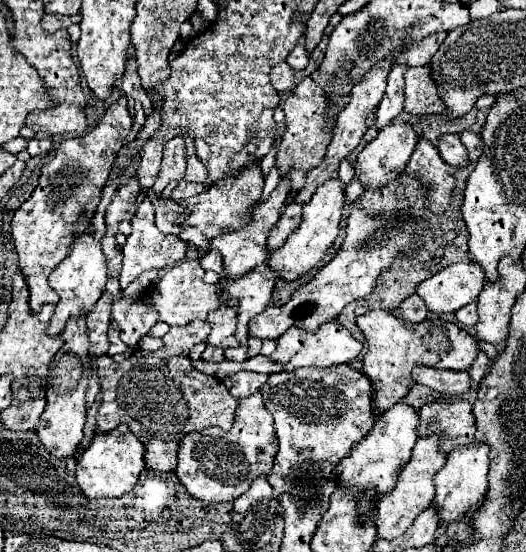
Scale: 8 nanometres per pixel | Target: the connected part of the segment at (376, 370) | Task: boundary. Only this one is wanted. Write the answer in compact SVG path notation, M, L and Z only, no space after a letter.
M369 310L367 314L357 318L357 326L367 340L367 352L363 356L361 372L373 384L373 410L375 416L387 412L393 404L399 404L415 384L411 378L411 370L415 366L431 366L431 368L447 368L447 370L469 370L473 360L479 354L479 344L473 336L465 330L457 328L451 322L443 322L437 326L429 324L427 320L411 326L399 320L393 312L383 310Z

